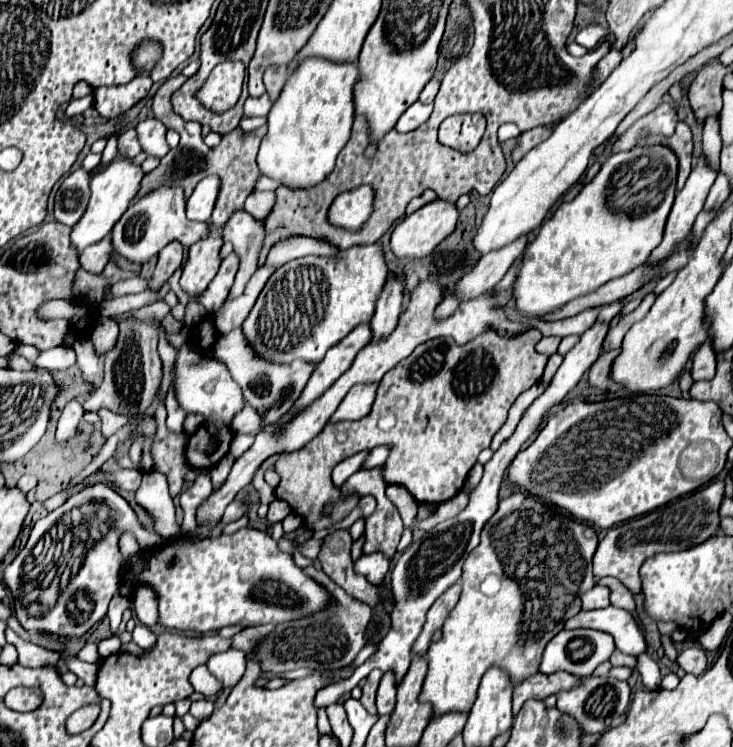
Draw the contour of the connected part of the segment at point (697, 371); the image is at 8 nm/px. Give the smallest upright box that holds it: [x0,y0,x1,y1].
[691,341,715,381]

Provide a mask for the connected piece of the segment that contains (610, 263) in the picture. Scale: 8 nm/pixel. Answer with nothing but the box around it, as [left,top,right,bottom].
[511,145,677,317]

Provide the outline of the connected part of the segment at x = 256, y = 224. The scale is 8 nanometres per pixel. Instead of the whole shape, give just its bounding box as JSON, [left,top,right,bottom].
[223,211,265,299]

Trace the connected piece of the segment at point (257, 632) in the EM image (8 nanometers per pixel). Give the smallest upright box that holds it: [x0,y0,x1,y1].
[233,625,273,653]

